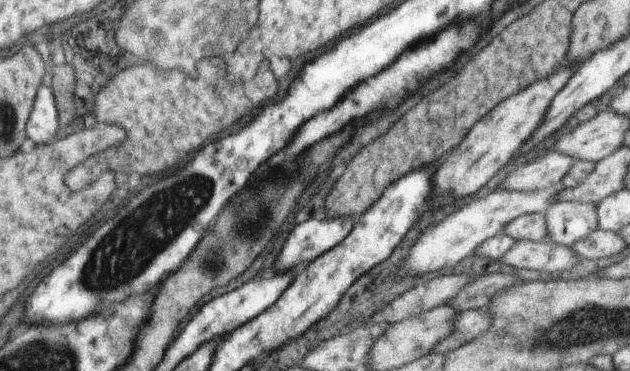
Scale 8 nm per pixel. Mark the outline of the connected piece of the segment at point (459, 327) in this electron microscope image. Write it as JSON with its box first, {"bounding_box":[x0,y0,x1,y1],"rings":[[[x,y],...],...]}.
{"bounding_box":[432,309,493,354],"rings":[[[461,309],[455,315],[453,331],[445,339],[441,339],[432,351],[443,354],[451,352],[453,349],[461,350],[471,341],[474,341],[475,337],[479,337],[481,333],[486,333],[492,322],[493,317],[488,309]]]}

